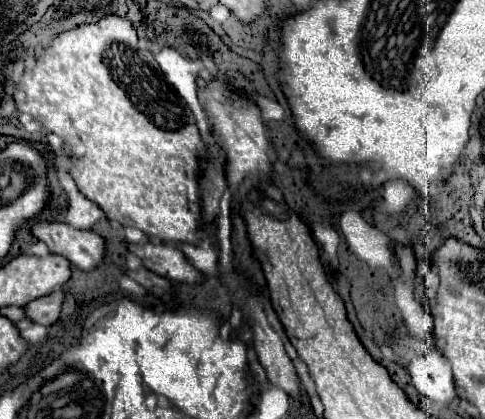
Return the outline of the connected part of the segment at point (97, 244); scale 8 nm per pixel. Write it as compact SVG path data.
M35 223L33 235L45 241L51 253L67 257L81 271L93 271L103 265L107 241L93 231L73 229L67 223Z

